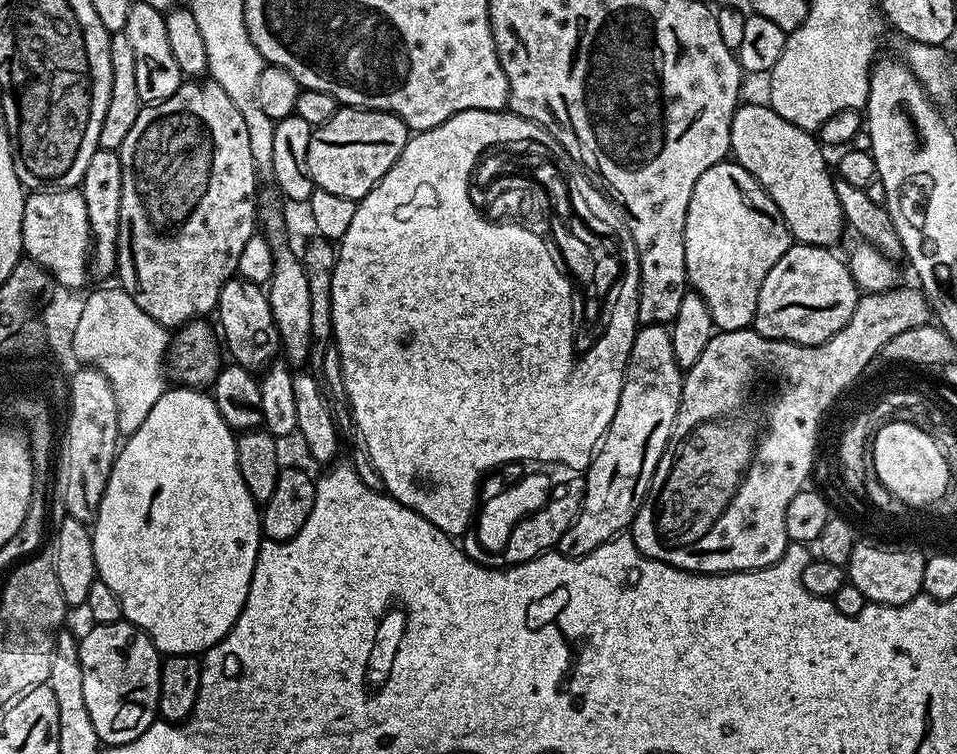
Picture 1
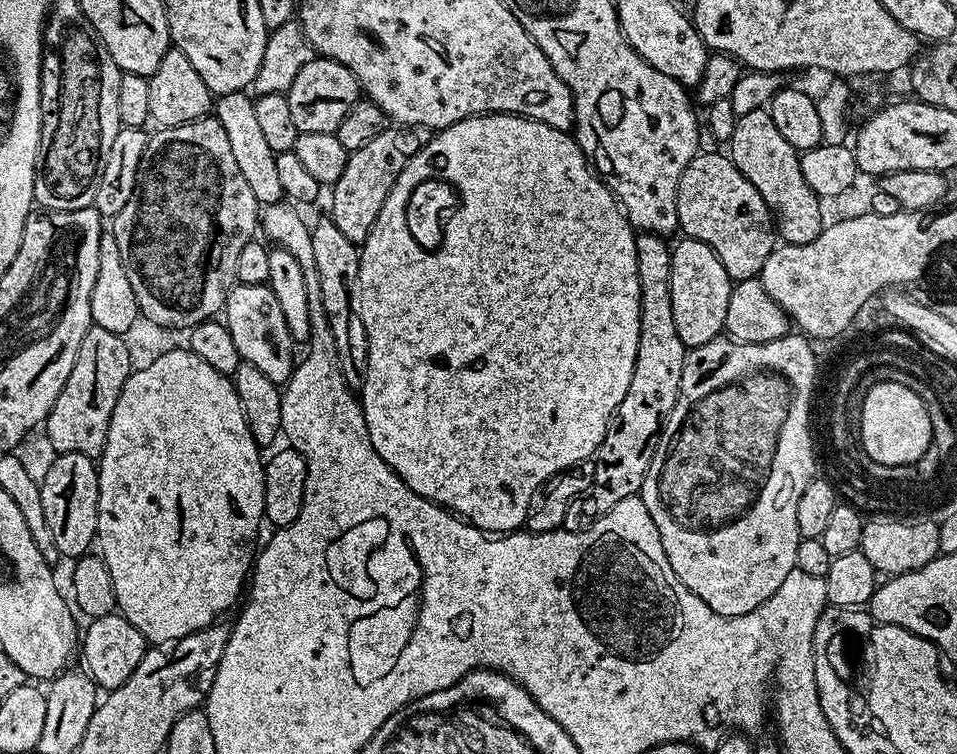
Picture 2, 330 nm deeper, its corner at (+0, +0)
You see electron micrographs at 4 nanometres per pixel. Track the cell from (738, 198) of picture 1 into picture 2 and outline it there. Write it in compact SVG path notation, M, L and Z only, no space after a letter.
M701 151L686 166L678 182L679 231L701 240L717 255L731 281L755 280L766 258L777 247L774 216L762 195L727 155Z

